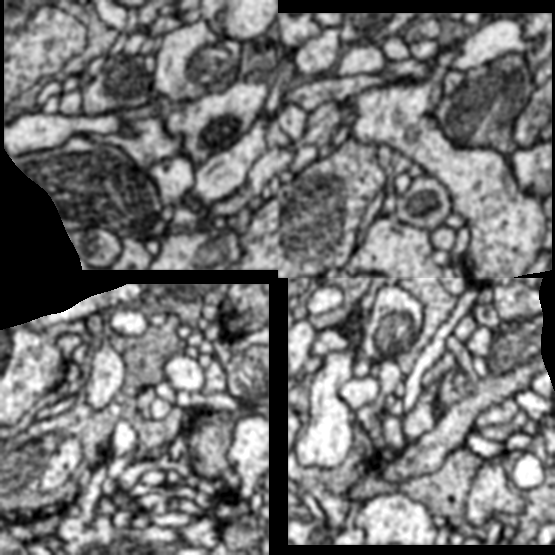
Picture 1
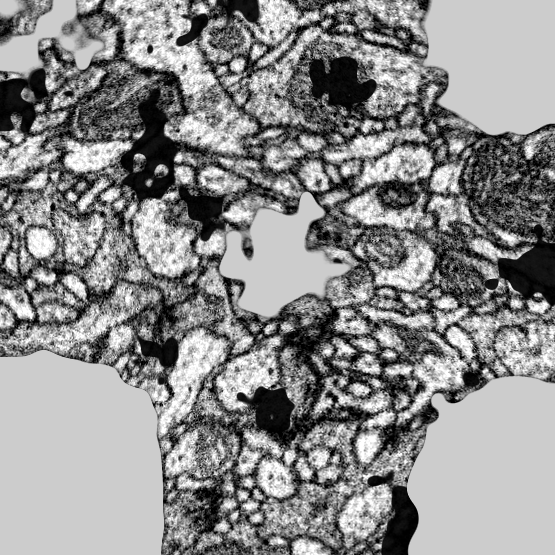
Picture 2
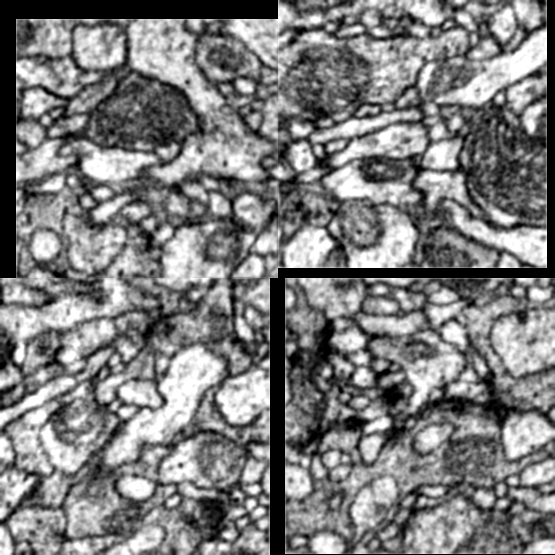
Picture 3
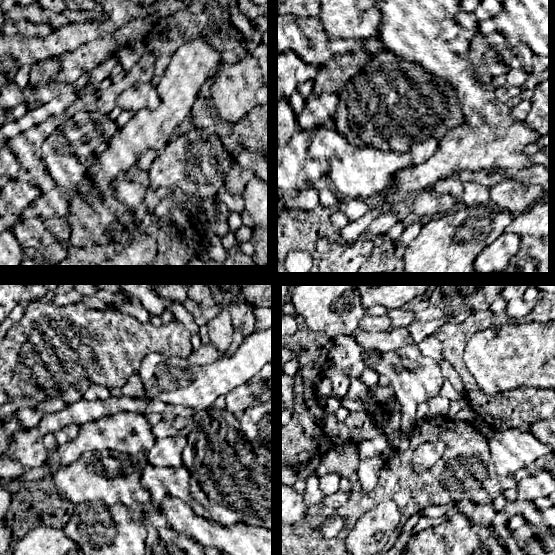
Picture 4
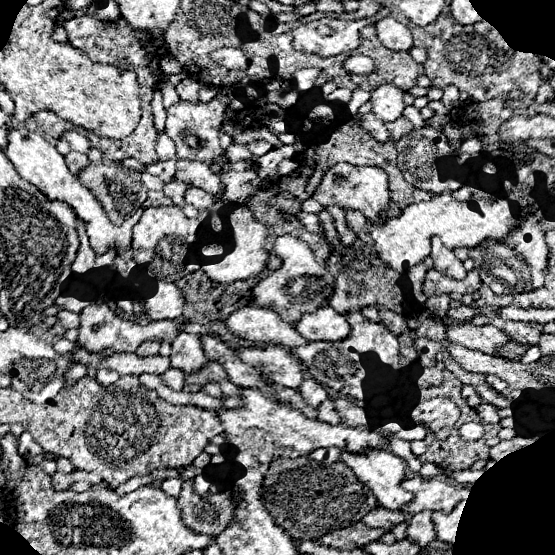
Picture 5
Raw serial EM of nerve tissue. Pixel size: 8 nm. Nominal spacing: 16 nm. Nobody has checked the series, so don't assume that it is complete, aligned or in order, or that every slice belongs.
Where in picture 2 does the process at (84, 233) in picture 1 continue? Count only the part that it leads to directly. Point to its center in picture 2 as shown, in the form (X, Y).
(547, 147)

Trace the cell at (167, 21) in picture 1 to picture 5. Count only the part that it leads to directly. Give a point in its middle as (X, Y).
(177, 189)

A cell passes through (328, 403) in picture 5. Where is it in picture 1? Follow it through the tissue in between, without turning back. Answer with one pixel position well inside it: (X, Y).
(425, 50)

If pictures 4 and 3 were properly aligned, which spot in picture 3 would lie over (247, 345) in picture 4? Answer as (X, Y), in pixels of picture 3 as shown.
(531, 39)

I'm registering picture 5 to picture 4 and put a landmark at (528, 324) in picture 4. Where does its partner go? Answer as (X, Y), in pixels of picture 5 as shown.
(68, 118)

